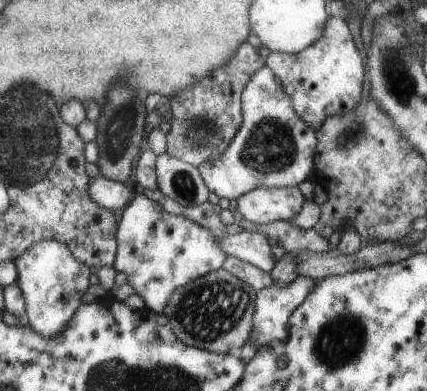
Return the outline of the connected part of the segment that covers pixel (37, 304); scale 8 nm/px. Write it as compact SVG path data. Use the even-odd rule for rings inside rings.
M59 240L37 242L19 256L16 261L19 268L17 283L21 286L27 302L29 326L45 338L55 338L65 332L83 306L81 298L91 286L89 264L79 260L69 246Z

